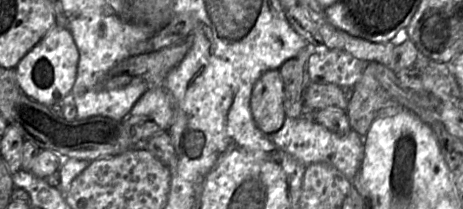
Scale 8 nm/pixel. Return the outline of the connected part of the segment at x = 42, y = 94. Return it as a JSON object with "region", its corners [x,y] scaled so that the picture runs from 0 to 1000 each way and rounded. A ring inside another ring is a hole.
{"region":[[[119,115],[35,316],[43,426],[58,464],[102,512],[130,493],[153,455],[166,368],[171,273],[168,225],[151,148]]]}

